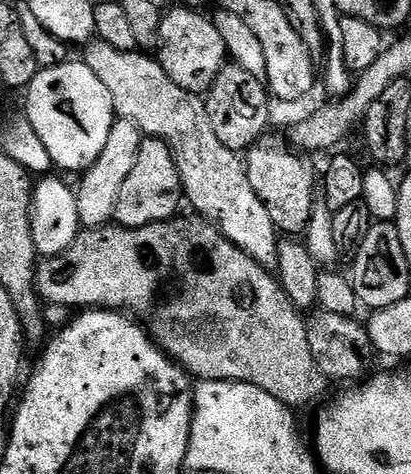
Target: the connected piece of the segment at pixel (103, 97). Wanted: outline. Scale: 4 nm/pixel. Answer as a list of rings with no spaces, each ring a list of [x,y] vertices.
[[[68,61],[56,67],[44,67],[33,77],[33,81],[25,89],[27,110],[25,116],[32,123],[37,136],[49,151],[54,166],[60,171],[76,171],[82,173],[93,166],[97,157],[101,157],[101,149],[105,149],[105,141],[109,141],[109,129],[113,129],[117,118],[113,109],[113,97],[109,97],[109,89],[97,78],[97,73],[89,69],[82,61]]]

